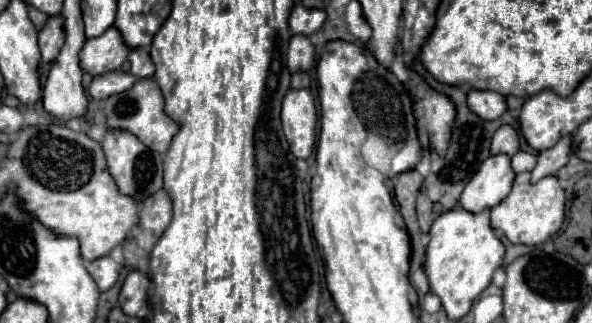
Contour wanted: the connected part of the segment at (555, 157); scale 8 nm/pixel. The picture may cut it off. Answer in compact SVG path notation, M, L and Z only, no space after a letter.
M567 134L567 136L563 136L553 148L539 152L539 162L537 162L535 170L531 172L531 182L537 182L537 180L541 180L541 178L545 178L545 176L555 174L557 170L561 170L561 168L569 162L569 158L573 156L571 138L573 138L573 136Z

